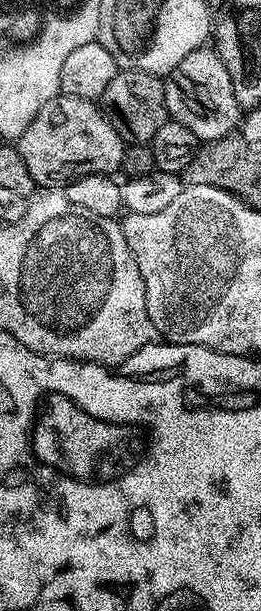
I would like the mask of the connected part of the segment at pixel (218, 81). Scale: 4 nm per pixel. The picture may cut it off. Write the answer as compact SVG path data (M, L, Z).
M206 46L199 50L191 50L191 54L187 54L187 58L183 58L183 62L179 62L179 66L175 66L175 70L171 70L169 75L164 77L164 82L165 105L169 116L183 122L183 126L187 126L187 130L191 130L191 134L195 134L198 141L218 140L230 135L236 129L233 128L236 124L238 127L243 110L235 102L235 90L231 87L231 76L227 74L227 66L223 66L219 54L212 47Z

